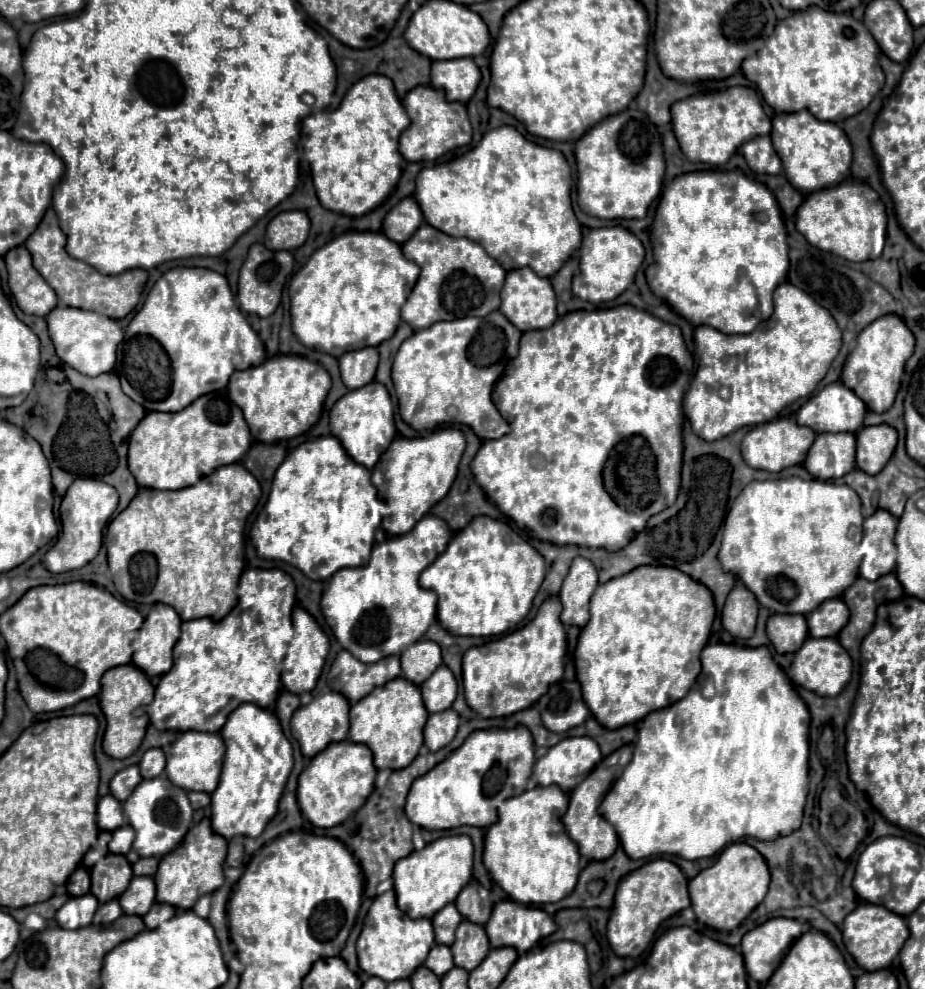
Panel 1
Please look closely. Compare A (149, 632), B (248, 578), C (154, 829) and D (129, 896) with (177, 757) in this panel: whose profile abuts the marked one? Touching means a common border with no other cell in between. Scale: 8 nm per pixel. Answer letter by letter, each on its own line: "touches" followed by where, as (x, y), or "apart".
A: apart
B: touches (199, 731)
C: touches (174, 783)
D: apart

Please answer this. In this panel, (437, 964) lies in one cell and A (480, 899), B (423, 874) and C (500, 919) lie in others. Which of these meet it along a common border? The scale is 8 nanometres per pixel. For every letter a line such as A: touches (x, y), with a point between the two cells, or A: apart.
A: apart
B: apart
C: apart

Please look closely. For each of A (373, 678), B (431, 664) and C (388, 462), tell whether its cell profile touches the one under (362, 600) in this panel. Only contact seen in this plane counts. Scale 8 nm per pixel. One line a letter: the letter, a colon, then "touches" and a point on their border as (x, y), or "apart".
A: touches (363, 661)
B: touches (410, 645)
C: touches (412, 528)

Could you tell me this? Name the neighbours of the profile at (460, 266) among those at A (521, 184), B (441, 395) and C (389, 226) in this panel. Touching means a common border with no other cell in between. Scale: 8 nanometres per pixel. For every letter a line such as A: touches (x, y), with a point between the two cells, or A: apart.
A: touches (468, 239)
B: touches (455, 319)
C: touches (412, 235)

